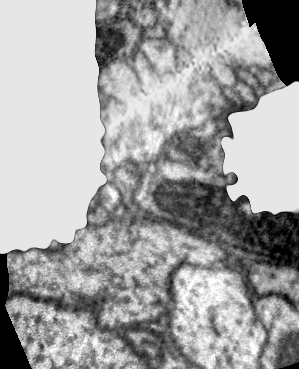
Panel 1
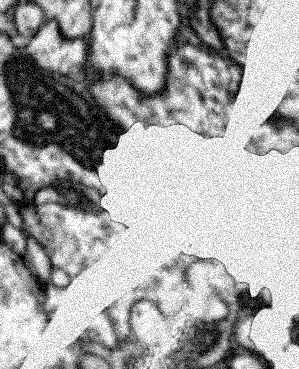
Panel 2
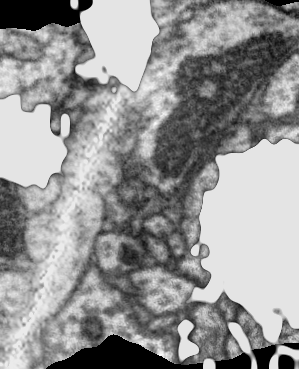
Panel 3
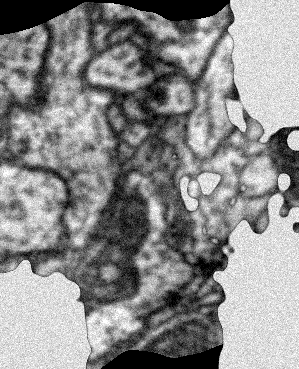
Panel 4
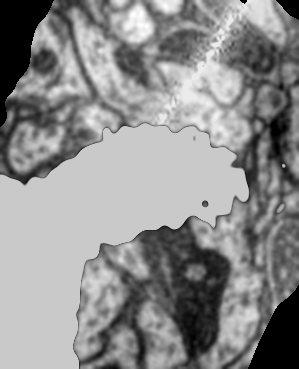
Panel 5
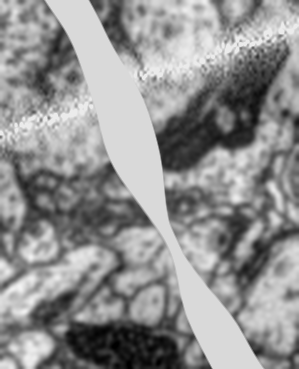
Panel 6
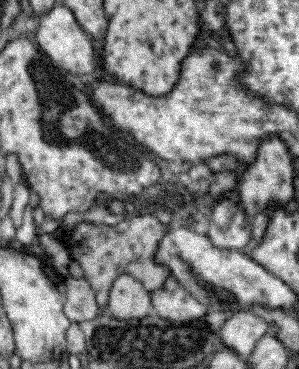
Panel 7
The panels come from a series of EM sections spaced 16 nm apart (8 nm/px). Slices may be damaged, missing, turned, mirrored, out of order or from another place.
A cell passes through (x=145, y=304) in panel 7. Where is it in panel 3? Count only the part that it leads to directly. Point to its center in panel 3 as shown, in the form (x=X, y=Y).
(x=35, y=193)

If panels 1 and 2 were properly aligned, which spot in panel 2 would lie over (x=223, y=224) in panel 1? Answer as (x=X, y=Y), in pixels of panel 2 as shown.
(x=80, y=119)

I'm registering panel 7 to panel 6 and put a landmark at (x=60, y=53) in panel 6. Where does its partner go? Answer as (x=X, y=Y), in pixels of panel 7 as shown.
(x=228, y=43)

